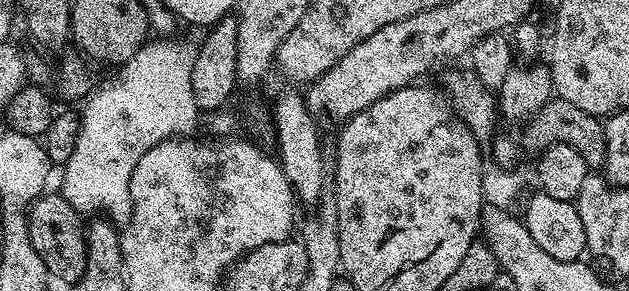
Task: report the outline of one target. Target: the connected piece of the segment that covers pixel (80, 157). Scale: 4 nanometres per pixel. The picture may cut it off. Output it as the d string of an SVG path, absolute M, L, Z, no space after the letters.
M192 28L191 32L179 37L150 38L139 51L122 62L111 79L101 84L81 110L80 133L75 147L62 166L59 192L77 211L83 215L105 216L114 225L124 227L130 222L133 200L131 199L131 177L143 155L159 143L190 134L197 123L201 110L197 105L192 86L192 68L195 67L199 47L202 46L204 30Z

